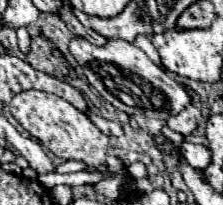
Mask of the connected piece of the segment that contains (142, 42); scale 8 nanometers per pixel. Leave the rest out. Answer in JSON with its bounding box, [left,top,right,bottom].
[135,36,161,66]

